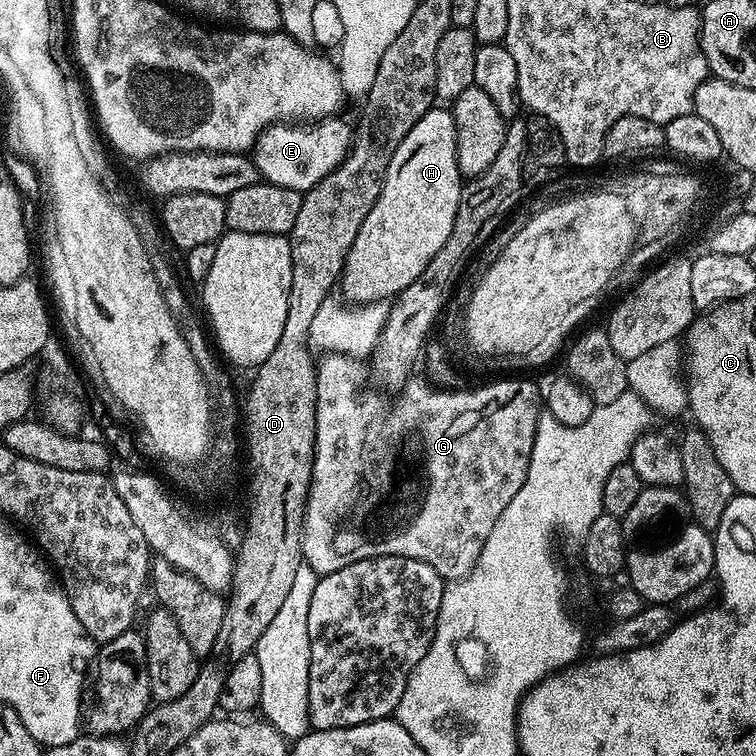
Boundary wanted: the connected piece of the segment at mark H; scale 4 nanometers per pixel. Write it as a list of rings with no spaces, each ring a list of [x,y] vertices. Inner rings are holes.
[[[433,106],[426,114],[422,114],[422,118],[418,118],[418,122],[414,122],[414,130],[410,130],[410,134],[406,134],[406,138],[402,138],[398,150],[394,150],[394,158],[390,158],[390,170],[386,170],[382,194],[378,194],[378,202],[374,202],[370,214],[366,214],[366,222],[362,222],[362,226],[358,230],[358,238],[354,238],[354,242],[350,246],[348,257],[344,263],[344,271],[338,281],[339,291],[344,291],[345,297],[343,296],[343,299],[349,305],[379,304],[391,301],[399,296],[402,290],[406,290],[406,286],[410,286],[410,282],[418,279],[422,274],[422,270],[426,270],[426,266],[430,266],[430,258],[434,258],[434,254],[438,254],[438,250],[442,250],[442,245],[446,243],[446,238],[450,238],[450,230],[454,230],[454,222],[456,221],[458,206],[460,205],[460,195],[464,193],[465,185],[462,183],[462,177],[458,170],[456,123],[451,111],[447,107],[440,107],[444,106]]]

